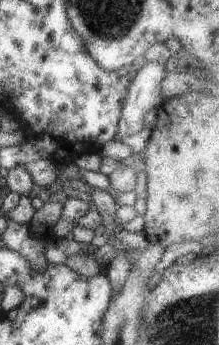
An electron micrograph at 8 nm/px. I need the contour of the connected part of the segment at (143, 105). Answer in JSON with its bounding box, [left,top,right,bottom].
[115,62,166,141]

